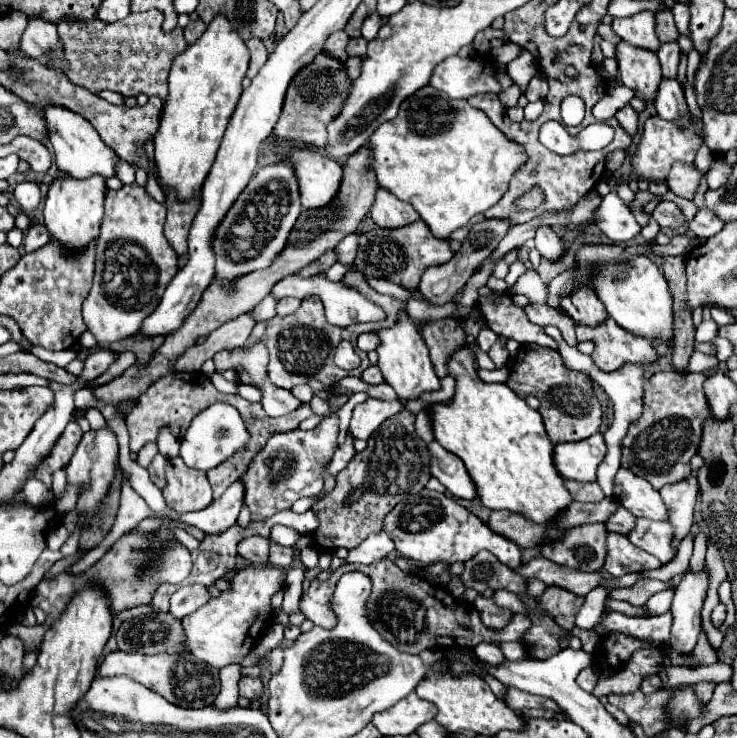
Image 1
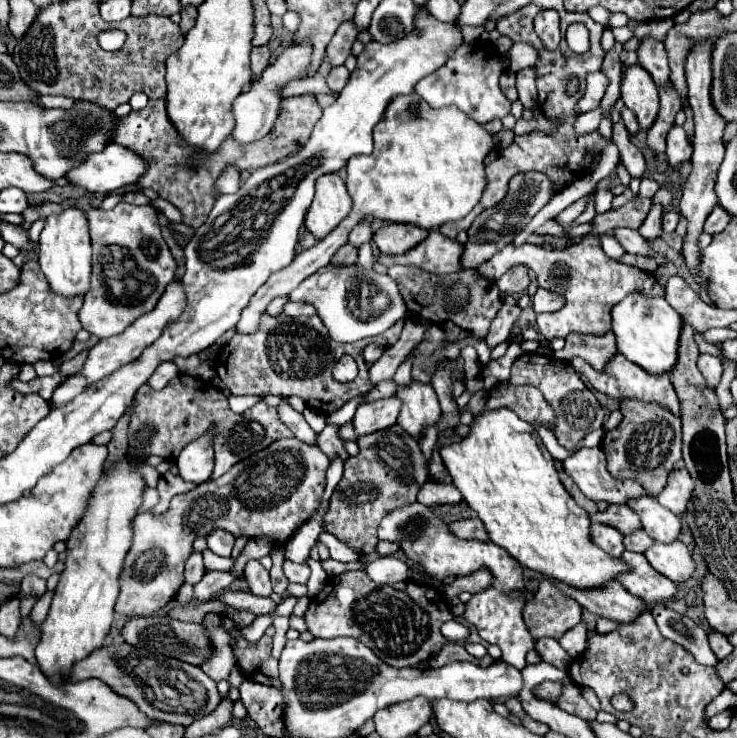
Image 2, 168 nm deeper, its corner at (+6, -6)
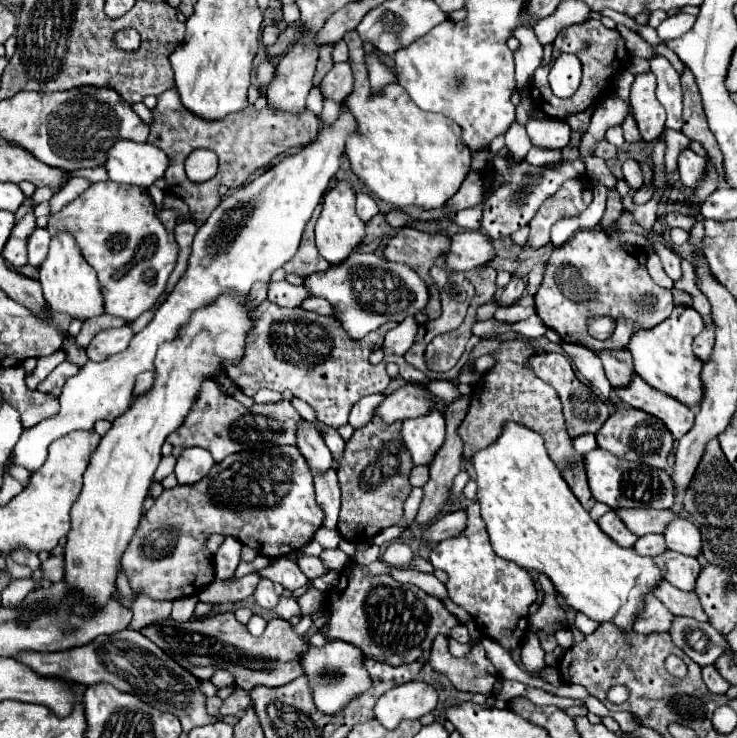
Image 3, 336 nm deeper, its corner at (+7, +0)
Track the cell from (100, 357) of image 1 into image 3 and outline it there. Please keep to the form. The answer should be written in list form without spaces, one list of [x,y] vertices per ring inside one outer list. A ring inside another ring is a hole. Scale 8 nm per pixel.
[[[122,326],[122,328],[112,328],[112,330],[102,330],[98,332],[92,342],[86,346],[86,354],[92,362],[102,362],[112,354],[122,352],[124,348],[128,348],[128,342],[132,340],[134,332],[130,330],[130,326]]]

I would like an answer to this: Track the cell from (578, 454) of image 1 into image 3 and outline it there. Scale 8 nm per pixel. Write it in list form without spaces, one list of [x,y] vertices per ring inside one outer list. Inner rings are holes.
[[[596,448],[586,454],[586,472],[588,472],[588,482],[594,498],[598,502],[608,504],[610,508],[672,508],[674,506],[674,494],[676,486],[666,470],[658,468],[648,468],[642,462],[628,462],[620,460],[618,456]]]

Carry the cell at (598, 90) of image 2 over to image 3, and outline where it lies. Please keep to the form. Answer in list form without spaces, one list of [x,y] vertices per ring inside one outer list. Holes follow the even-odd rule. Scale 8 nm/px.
[[[532,148],[528,152],[528,156],[526,156],[526,162],[530,166],[542,166],[542,164],[552,162],[552,160],[558,160],[558,158],[562,158],[560,150],[540,150],[540,148]]]

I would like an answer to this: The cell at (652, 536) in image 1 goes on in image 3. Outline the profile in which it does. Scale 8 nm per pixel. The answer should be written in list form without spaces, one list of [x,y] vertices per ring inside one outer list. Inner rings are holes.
[[[666,550],[664,554],[654,558],[656,564],[660,564],[660,570],[664,572],[664,578],[676,586],[678,590],[692,592],[696,586],[696,578],[700,574],[700,564],[696,558],[690,556],[680,556],[678,552]]]

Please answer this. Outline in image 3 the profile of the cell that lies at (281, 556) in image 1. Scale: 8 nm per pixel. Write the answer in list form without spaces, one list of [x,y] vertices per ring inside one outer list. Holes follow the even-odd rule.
[[[302,556],[302,558],[298,560],[298,566],[300,566],[300,570],[308,576],[308,580],[314,580],[314,578],[324,576],[324,574],[330,572],[330,568],[328,568],[318,556]]]

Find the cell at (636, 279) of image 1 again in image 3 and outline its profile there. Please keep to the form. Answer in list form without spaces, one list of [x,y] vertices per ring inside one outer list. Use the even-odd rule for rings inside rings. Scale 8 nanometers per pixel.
[[[676,306],[672,316],[664,320],[662,324],[650,328],[650,330],[638,330],[634,332],[628,350],[632,352],[636,374],[648,382],[652,388],[672,396],[680,404],[688,408],[696,408],[702,402],[704,386],[700,380],[700,372],[704,362],[692,352],[692,338],[700,334],[704,328],[704,322],[700,314],[690,306]]]

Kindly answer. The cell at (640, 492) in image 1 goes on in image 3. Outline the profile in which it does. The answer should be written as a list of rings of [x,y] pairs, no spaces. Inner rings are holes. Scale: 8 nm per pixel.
[[[678,518],[672,524],[668,524],[664,532],[668,550],[680,552],[684,556],[698,558],[702,554],[702,540],[700,540],[700,530],[686,518]]]

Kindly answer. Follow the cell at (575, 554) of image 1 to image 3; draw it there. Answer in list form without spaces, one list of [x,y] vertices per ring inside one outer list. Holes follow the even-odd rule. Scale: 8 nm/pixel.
[[[616,510],[606,512],[606,514],[598,520],[598,526],[602,528],[604,534],[608,534],[614,542],[618,542],[618,544],[624,546],[624,548],[634,546],[636,540],[638,540],[638,536],[636,536],[634,532],[630,532],[630,530],[626,528],[626,524],[620,520],[620,516],[616,514]]]

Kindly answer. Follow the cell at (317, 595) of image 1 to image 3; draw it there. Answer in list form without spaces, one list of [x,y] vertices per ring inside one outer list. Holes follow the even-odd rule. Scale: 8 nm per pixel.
[[[358,564],[344,570],[340,582],[328,590],[326,602],[332,616],[328,628],[320,628],[322,636],[356,644],[364,656],[372,656],[392,666],[414,662],[424,650],[432,648],[432,642],[438,634],[448,636],[450,630],[458,624],[458,620],[444,608],[438,598],[426,594],[414,584],[400,584],[388,574],[364,576],[362,566]]]

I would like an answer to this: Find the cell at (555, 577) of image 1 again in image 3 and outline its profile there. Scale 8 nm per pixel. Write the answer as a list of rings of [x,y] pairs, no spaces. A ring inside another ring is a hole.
[[[648,596],[646,604],[644,604],[644,616],[640,616],[640,620],[636,620],[636,632],[638,634],[662,634],[662,632],[670,632],[674,614],[656,598],[656,596]]]

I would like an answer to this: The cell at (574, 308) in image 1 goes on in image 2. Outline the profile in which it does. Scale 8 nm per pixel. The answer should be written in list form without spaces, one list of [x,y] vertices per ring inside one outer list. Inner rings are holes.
[[[571,332],[569,338],[565,338],[565,348],[561,352],[555,352],[553,358],[571,360],[573,356],[581,356],[595,370],[603,370],[607,358],[611,358],[615,352],[617,352],[617,346],[615,346],[613,332],[605,332],[601,336]]]

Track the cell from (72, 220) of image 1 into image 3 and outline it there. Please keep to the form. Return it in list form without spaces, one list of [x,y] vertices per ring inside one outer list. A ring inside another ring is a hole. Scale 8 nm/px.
[[[60,234],[52,238],[48,258],[40,268],[40,284],[44,288],[44,298],[52,312],[68,314],[70,318],[78,318],[78,320],[90,320],[104,314],[104,298],[100,292],[96,272],[80,256],[76,242],[68,234]]]

